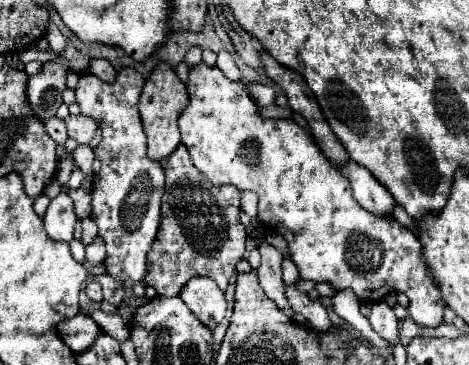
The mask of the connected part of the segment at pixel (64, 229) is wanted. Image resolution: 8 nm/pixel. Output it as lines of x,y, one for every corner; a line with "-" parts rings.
60,192
60,194
50,202
50,206
48,206
48,210
46,210
46,216
44,216
46,234
48,234
52,240
58,240
58,242
72,242
76,222
78,222
78,218
76,218
76,214
74,214
70,196
64,194
64,192

